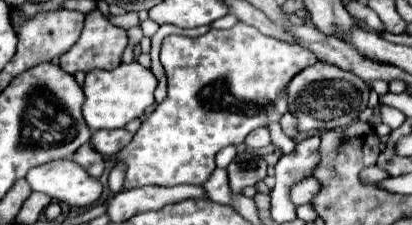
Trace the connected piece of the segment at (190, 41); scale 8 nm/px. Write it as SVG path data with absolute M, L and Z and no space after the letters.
M241 22L229 30L211 30L199 38L167 36L161 46L161 64L167 72L167 100L163 100L147 116L131 144L117 154L117 162L125 164L127 168L123 188L131 190L147 184L205 184L215 170L215 154L221 148L229 144L241 144L251 130L267 126L287 112L287 82L295 72L315 62L317 58L309 50L279 38L265 36Z

